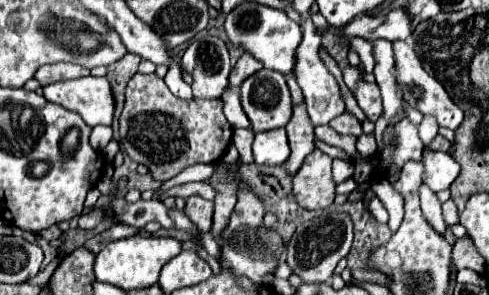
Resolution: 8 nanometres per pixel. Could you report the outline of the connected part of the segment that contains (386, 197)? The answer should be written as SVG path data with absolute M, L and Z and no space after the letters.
M374 177L372 179L372 191L378 195L378 199L384 203L384 207L388 211L388 225L390 225L390 229L396 231L400 227L404 216L403 197L400 197L400 193L396 193L392 189L388 179L382 179L382 177Z

